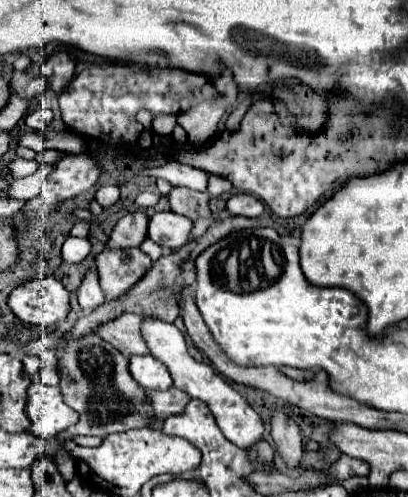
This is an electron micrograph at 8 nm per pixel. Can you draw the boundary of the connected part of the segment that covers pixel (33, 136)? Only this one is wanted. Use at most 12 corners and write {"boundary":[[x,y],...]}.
{"boundary":[[25,133],[19,145],[43,151],[47,137],[43,133]]}

